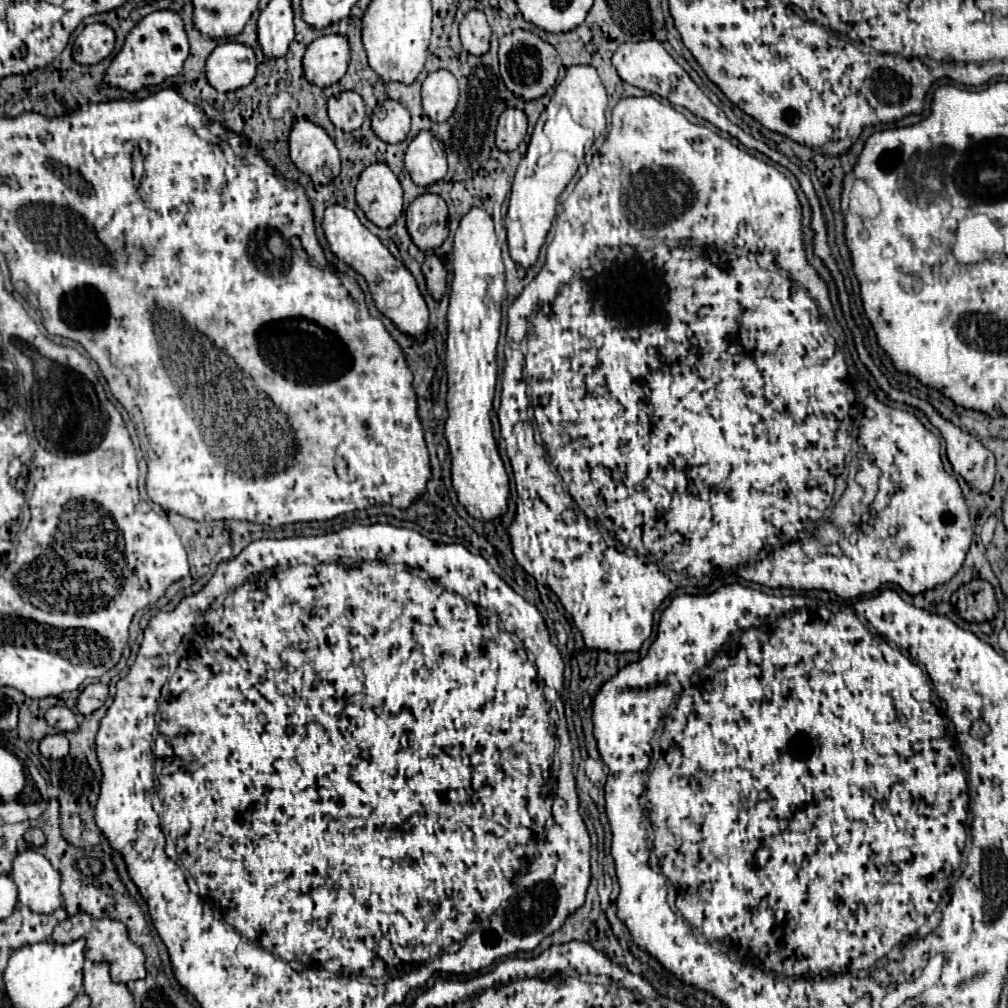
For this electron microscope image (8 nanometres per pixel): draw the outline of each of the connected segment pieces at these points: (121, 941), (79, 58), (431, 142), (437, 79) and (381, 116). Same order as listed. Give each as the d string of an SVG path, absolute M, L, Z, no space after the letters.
M76 914L66 918L64 922L60 922L54 932L52 932L52 942L60 942L60 944L70 944L76 938L84 938L86 940L86 960L92 962L108 962L110 964L110 976L114 982L120 984L128 984L134 980L140 980L142 976L146 976L146 968L144 968L144 952L128 938L126 926L118 920L110 920L110 918L102 918L96 920L88 914Z
M88 24L76 38L72 58L78 64L98 64L114 50L114 32L106 24Z
M420 132L408 146L404 158L406 170L410 172L416 186L430 186L446 176L446 154L432 132Z
M448 70L430 72L422 84L422 110L432 122L452 116L458 102L458 82Z
M384 100L378 108L374 108L372 130L386 144L404 142L410 130L410 114L400 102Z

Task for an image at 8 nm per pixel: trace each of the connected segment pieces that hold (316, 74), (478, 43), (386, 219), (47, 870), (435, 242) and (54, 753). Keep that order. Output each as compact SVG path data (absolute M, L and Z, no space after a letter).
M328 34L314 40L304 54L304 78L320 88L336 84L350 64L350 48L344 36Z
M470 10L460 24L460 40L464 50L474 56L482 56L490 48L490 26L484 12Z
M372 164L360 174L356 204L378 228L390 228L402 214L402 186L386 164Z
M32 848L14 858L10 876L18 886L18 902L32 912L52 914L62 906L58 870Z
M436 194L418 196L406 210L406 228L422 252L432 252L448 238L448 208Z
M48 734L40 740L40 754L50 758L50 760L58 760L64 758L68 754L68 740L64 734Z

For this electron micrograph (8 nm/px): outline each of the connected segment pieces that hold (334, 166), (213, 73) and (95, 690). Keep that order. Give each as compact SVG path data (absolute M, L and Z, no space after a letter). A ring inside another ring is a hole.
M296 120L290 132L290 160L294 166L310 176L314 184L330 184L340 174L338 148L330 136L310 124L310 120Z
M224 42L216 46L206 62L206 78L212 88L218 92L232 92L248 86L256 74L256 56L254 50L236 44Z
M90 684L82 690L82 694L78 696L78 702L76 702L76 710L78 714L92 714L94 710L98 710L104 702L106 702L106 696L108 696L108 686L106 684Z

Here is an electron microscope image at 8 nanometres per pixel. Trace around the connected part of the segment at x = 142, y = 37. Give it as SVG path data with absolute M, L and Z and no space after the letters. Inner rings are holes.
M152 12L146 18L142 18L134 26L134 30L126 36L122 50L116 54L116 58L106 70L104 84L122 88L130 94L146 86L158 86L166 78L172 78L182 72L186 56L188 56L188 40L182 28L182 20L178 20L174 12Z

